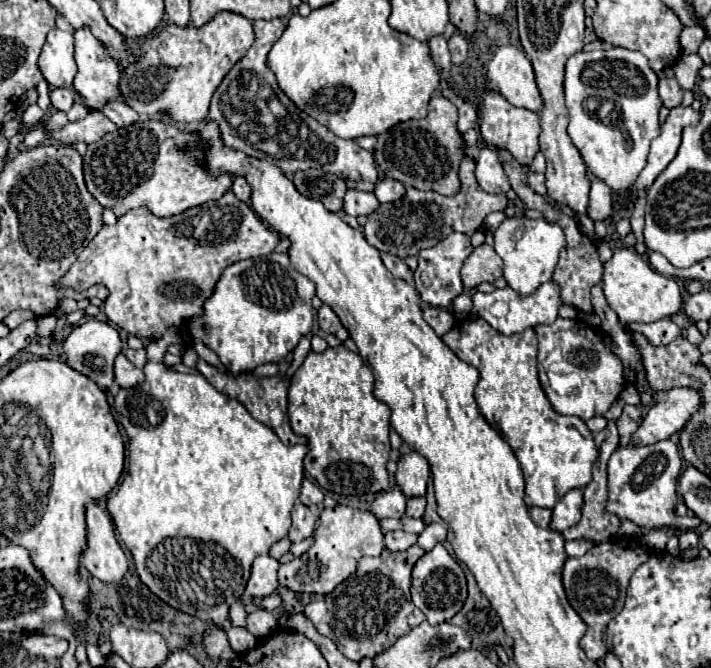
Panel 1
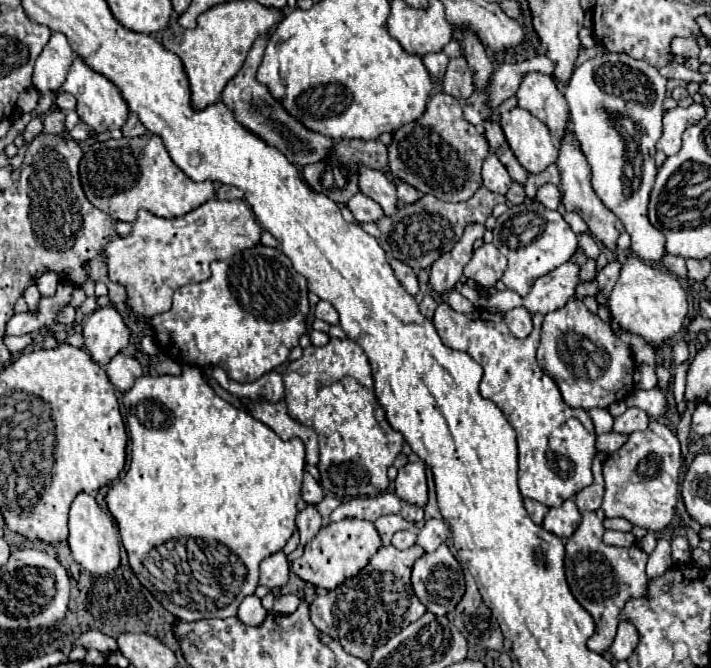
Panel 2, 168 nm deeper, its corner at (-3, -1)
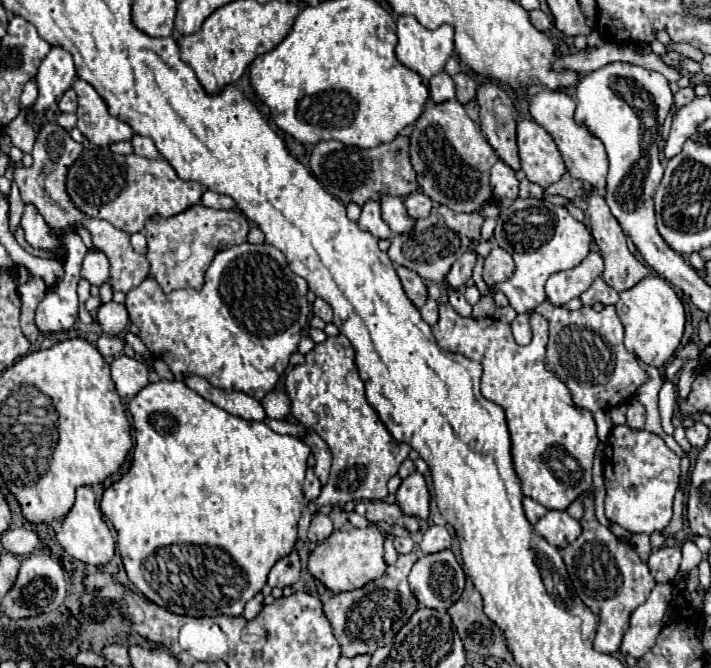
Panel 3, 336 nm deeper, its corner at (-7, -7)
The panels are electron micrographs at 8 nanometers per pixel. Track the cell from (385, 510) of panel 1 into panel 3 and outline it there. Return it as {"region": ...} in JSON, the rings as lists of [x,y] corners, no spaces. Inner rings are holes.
{"region":[[[357,502],[355,504],[355,512],[365,516],[371,522],[379,522],[379,524],[395,524],[403,518],[403,512],[397,504],[389,504],[389,502]]]}

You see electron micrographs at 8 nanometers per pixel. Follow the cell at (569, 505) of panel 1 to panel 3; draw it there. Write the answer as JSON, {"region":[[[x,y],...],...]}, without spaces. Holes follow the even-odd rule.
{"region":[[[549,510],[535,524],[535,534],[545,538],[551,546],[565,548],[567,544],[571,544],[581,534],[581,524],[579,524],[579,520],[571,518],[567,512]]]}

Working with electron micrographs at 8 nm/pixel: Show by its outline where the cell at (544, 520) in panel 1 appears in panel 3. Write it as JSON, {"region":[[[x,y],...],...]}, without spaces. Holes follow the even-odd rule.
{"region":[[[523,498],[523,510],[525,510],[525,516],[527,516],[527,520],[529,520],[531,524],[535,524],[535,522],[547,512],[547,508],[543,508],[541,504],[537,504],[537,502],[531,500],[531,498]]]}

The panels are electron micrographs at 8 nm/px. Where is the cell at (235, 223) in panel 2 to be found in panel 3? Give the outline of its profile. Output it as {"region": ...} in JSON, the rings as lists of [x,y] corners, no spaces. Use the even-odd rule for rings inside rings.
{"region":[[[195,204],[169,218],[153,216],[145,224],[149,244],[147,260],[151,264],[149,274],[157,278],[163,292],[173,292],[177,288],[201,288],[203,274],[209,268],[215,252],[245,242],[247,232],[249,222],[239,210],[213,210],[203,204]]]}

